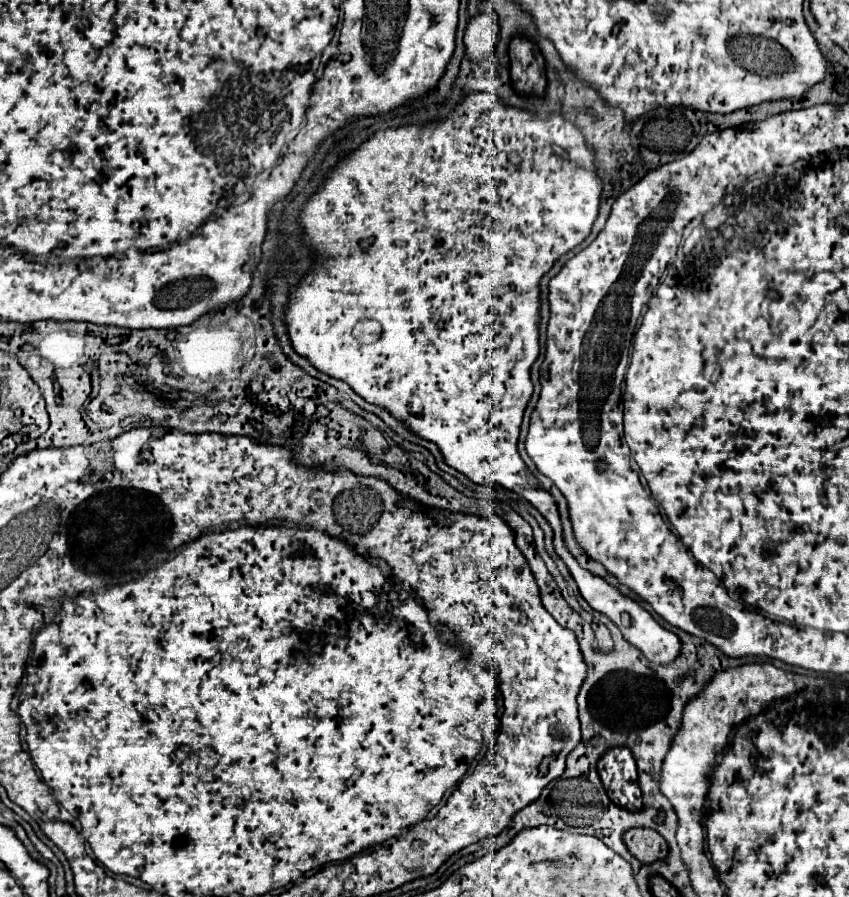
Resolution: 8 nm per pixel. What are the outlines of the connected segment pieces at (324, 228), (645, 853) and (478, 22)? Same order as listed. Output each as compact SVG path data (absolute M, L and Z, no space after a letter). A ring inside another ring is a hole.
M472 92L466 94L456 108L444 118L436 120L430 124L410 124L410 126L398 126L398 128L386 128L374 132L366 142L362 142L356 150L340 158L340 162L328 170L322 186L308 198L308 202L300 208L298 214L298 224L302 226L302 242L314 250L316 264L310 268L310 272L290 288L288 292L288 306L284 312L284 324L286 332L290 336L292 348L304 356L316 370L330 378L338 378L346 382L358 396L362 396L366 402L376 404L384 410L388 410L396 420L404 422L406 428L424 438L434 442L442 456L444 462L466 474L474 484L486 486L486 479L495 482L503 488L508 488L512 492L518 492L524 496L552 526L554 530L554 548L558 556L566 562L568 570L572 572L582 598L596 610L608 616L622 632L624 640L628 640L632 646L636 646L650 662L656 664L668 664L676 660L680 652L680 640L674 632L662 628L638 602L632 598L624 596L618 588L608 584L604 578L594 576L592 572L584 570L578 560L568 552L564 538L562 538L562 524L560 524L560 514L556 500L548 490L544 490L536 476L526 468L522 462L516 442L518 442L518 432L520 432L520 422L524 408L532 396L532 382L530 382L530 368L538 358L538 324L540 324L540 278L554 266L554 262L566 254L568 250L576 248L592 230L592 224L598 216L598 206L600 206L600 192L602 192L602 180L596 174L596 154L586 146L586 138L580 132L580 128L564 120L560 112L552 112L546 118L536 116L534 112L526 108L516 108L504 104L496 94L490 92ZM508 152L518 152L522 156L522 164L514 166L508 162ZM370 242L370 246L360 246ZM360 320L376 320L382 326L382 336L368 346L362 346L354 336L352 330L356 322Z
M630 828L624 832L622 840L630 854L636 856L642 864L652 864L668 854L664 838L652 828Z
M482 12L468 20L464 44L466 44L466 56L474 62L486 60L498 42L498 16L496 12Z

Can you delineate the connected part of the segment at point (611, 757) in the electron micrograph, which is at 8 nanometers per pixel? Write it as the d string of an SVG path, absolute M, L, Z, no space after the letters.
M626 746L606 750L598 760L598 772L606 794L614 804L630 812L636 812L640 808L642 792L638 786L636 762Z

